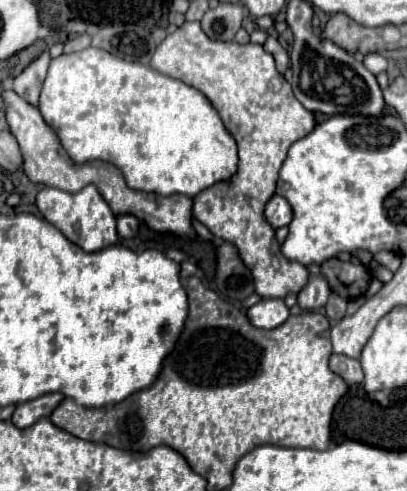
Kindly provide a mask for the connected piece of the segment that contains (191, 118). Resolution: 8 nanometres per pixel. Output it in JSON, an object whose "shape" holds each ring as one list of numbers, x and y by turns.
{"shape":[[86,48,74,54,62,54,50,62,48,76,40,94,40,114,56,130,62,146,78,164,88,160,112,162,122,170,128,186,162,196,196,196,216,182,228,180,238,172,238,146,226,130,218,110,194,86,160,74,140,62,124,62,100,48]]}

